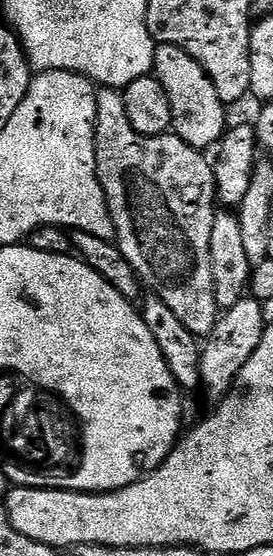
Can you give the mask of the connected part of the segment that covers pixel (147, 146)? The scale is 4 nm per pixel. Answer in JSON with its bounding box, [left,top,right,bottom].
[95,87,219,337]

